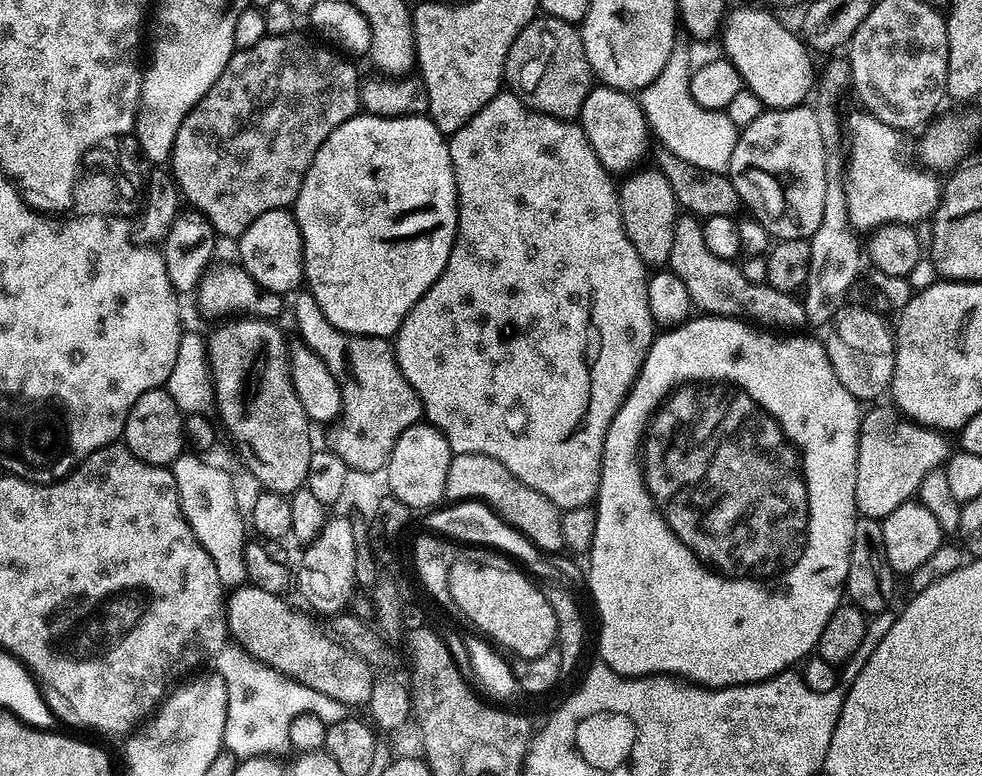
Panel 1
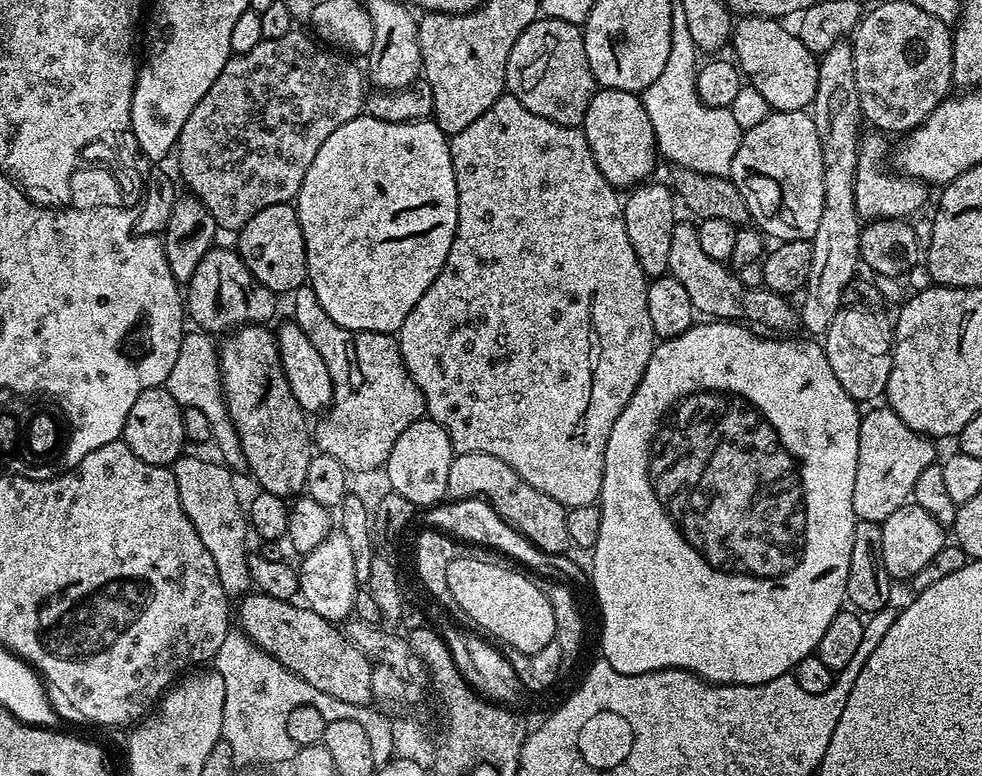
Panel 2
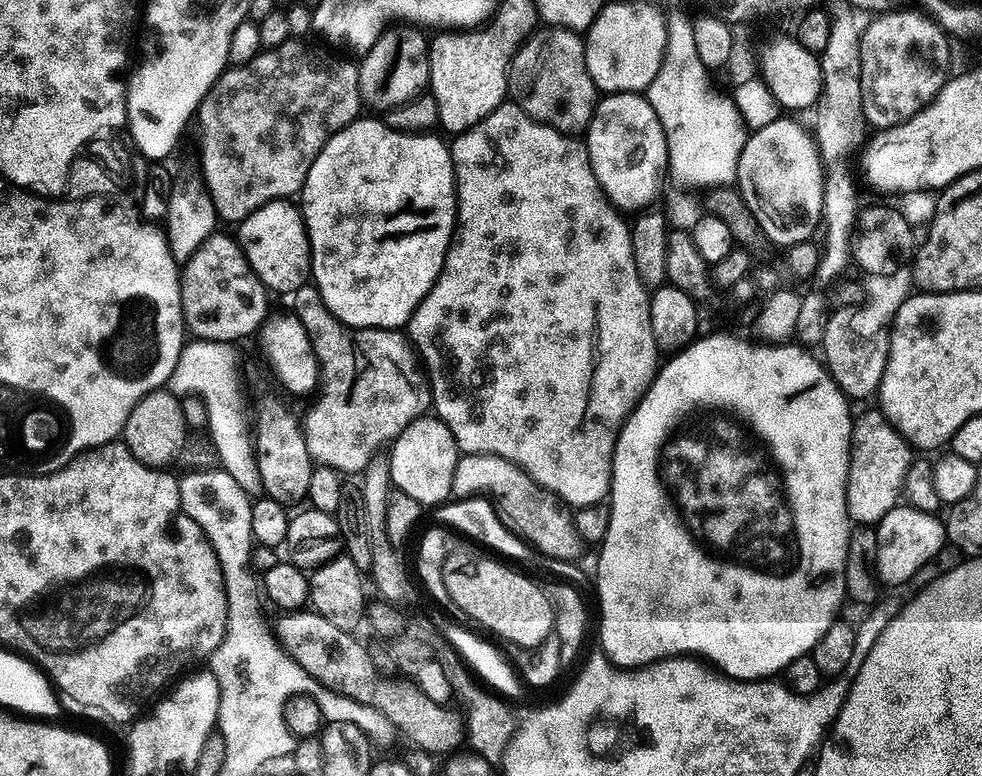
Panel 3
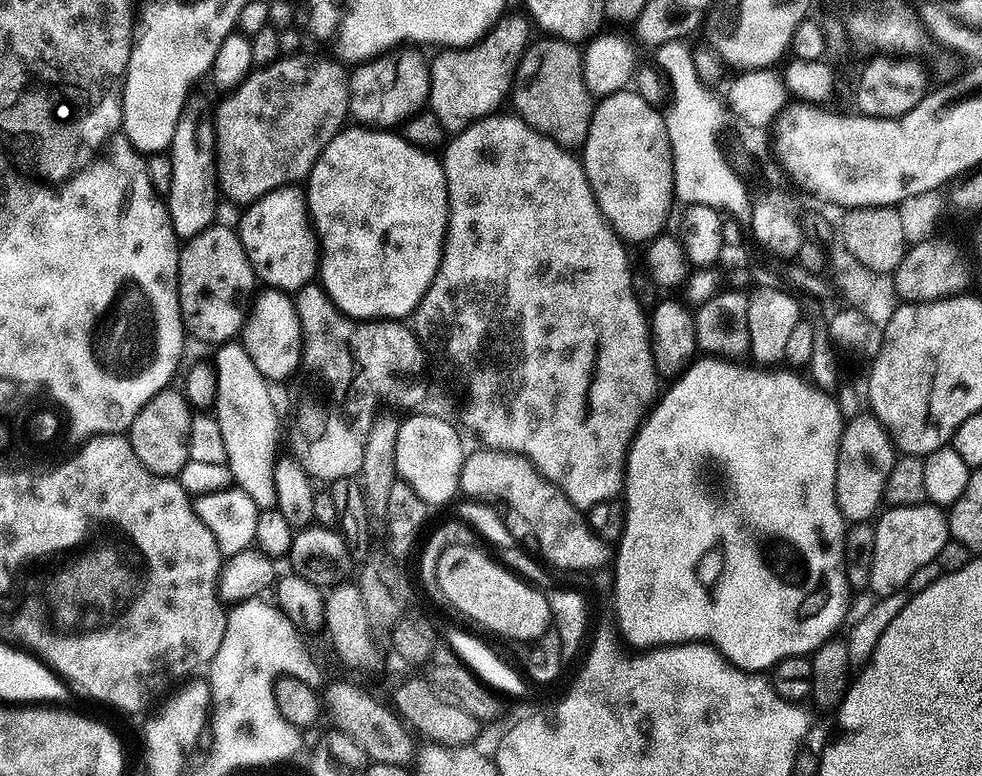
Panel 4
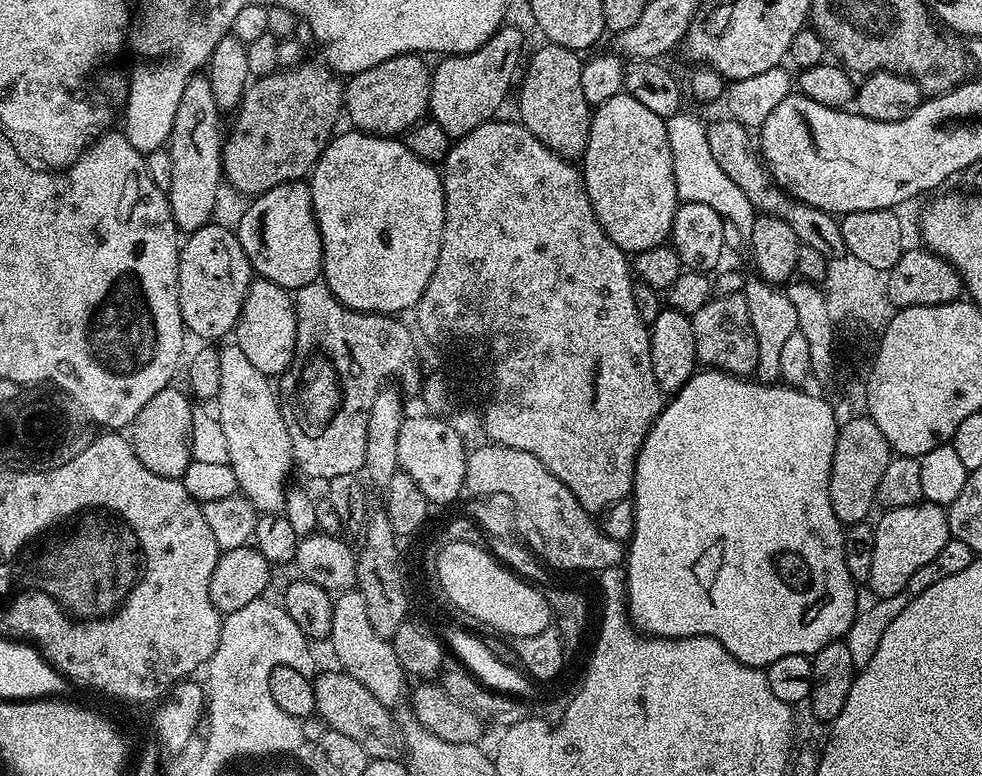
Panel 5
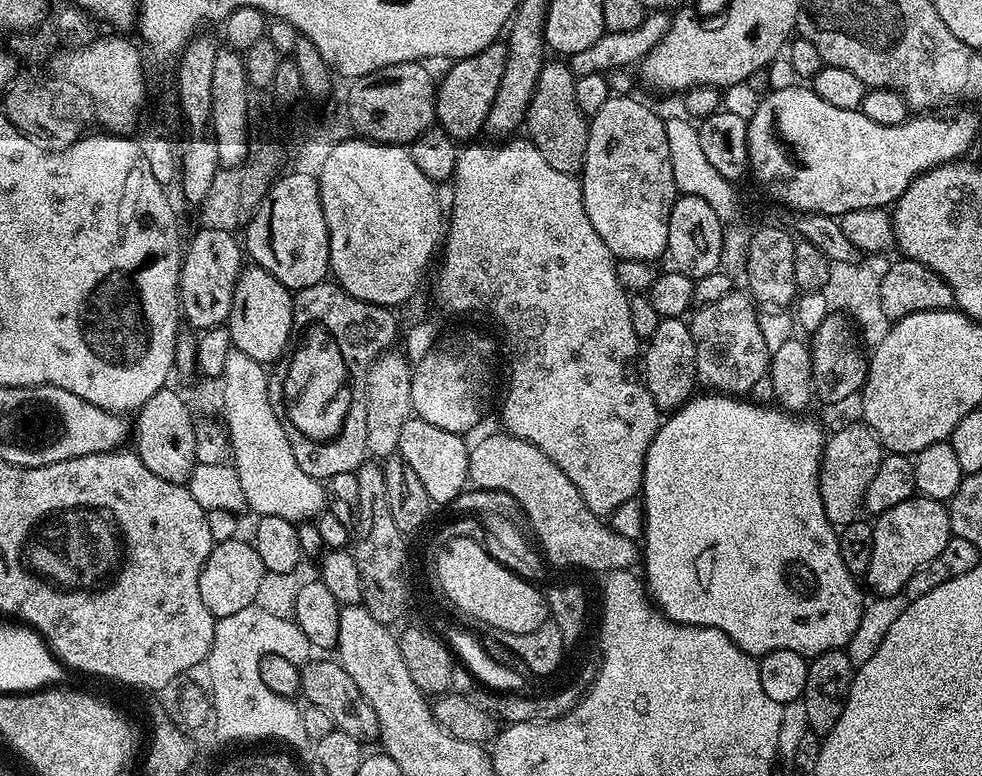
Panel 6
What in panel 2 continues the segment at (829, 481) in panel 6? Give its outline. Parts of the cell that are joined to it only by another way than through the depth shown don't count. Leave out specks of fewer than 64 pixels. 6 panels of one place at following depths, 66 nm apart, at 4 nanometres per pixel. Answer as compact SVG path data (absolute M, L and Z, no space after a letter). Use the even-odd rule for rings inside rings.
M887 406L872 408L860 417L858 430L858 464L854 470L854 514L857 520L880 524L894 510L909 503L918 474L936 459L936 448L931 439L910 430Z

